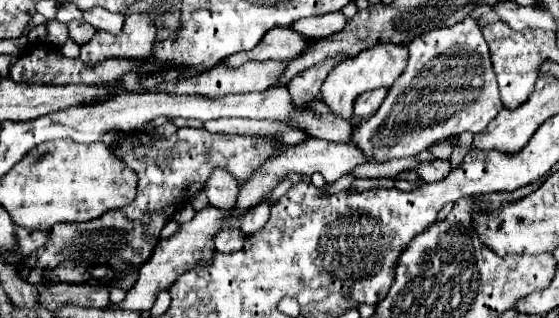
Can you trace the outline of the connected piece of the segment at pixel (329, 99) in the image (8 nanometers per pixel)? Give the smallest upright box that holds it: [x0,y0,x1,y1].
[321,44,407,120]

